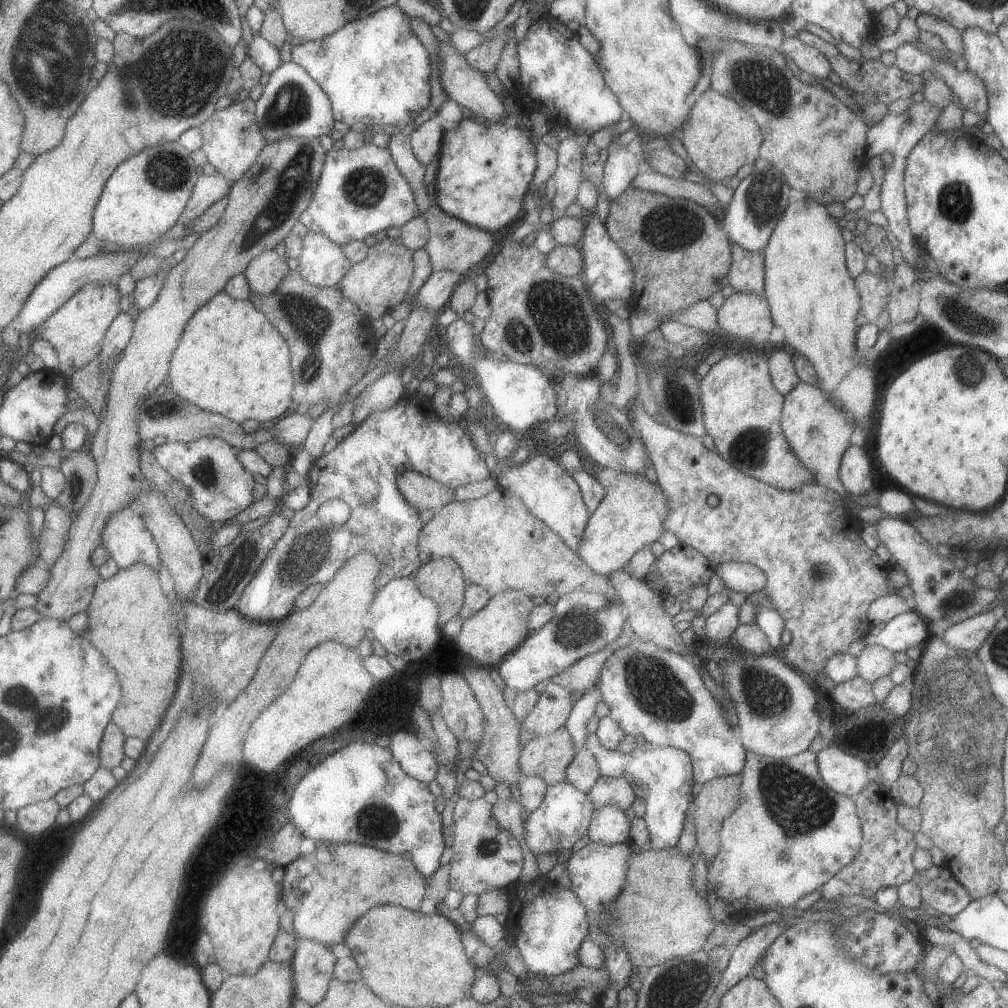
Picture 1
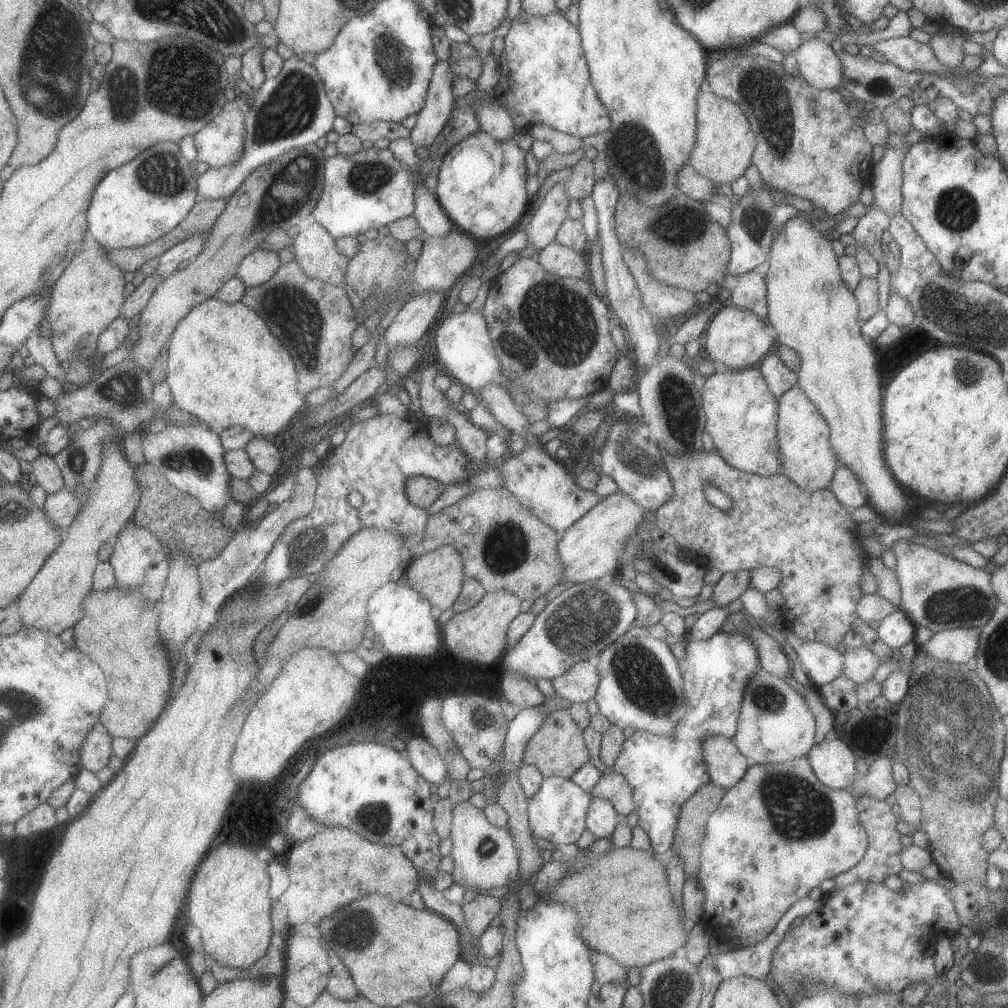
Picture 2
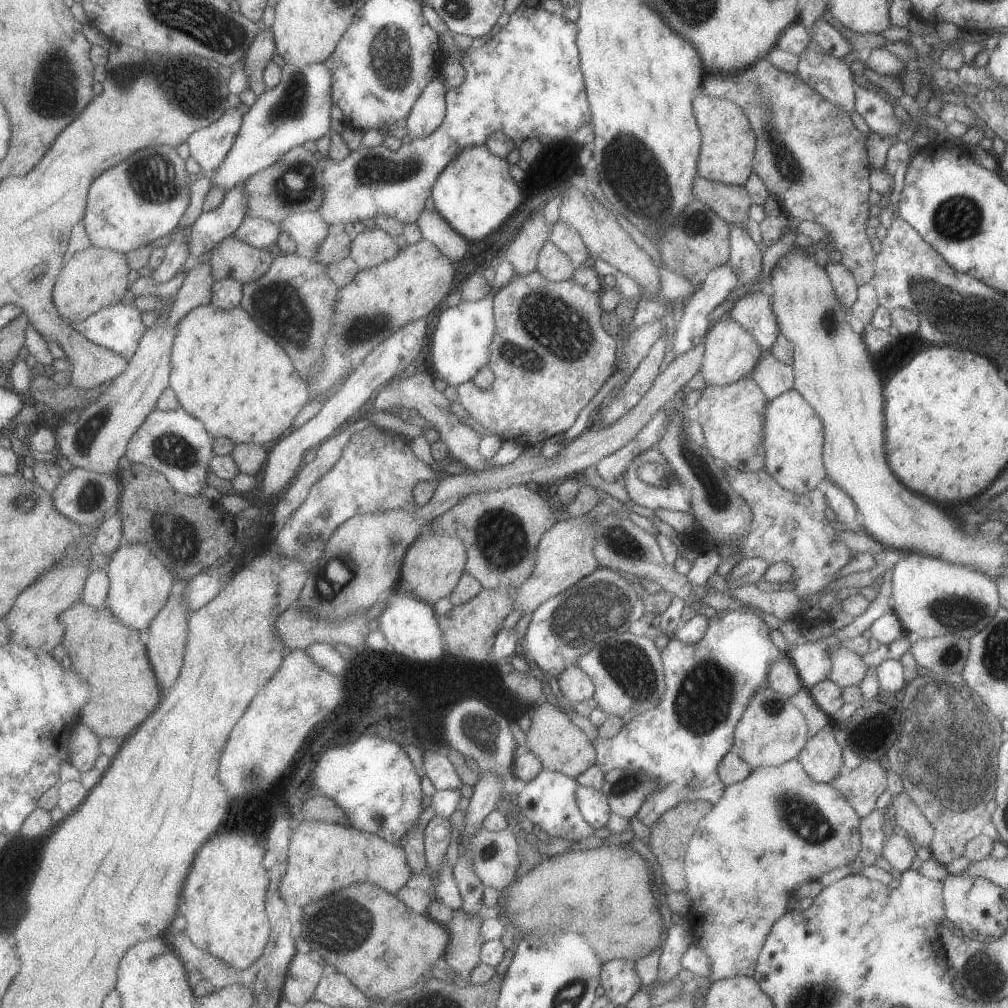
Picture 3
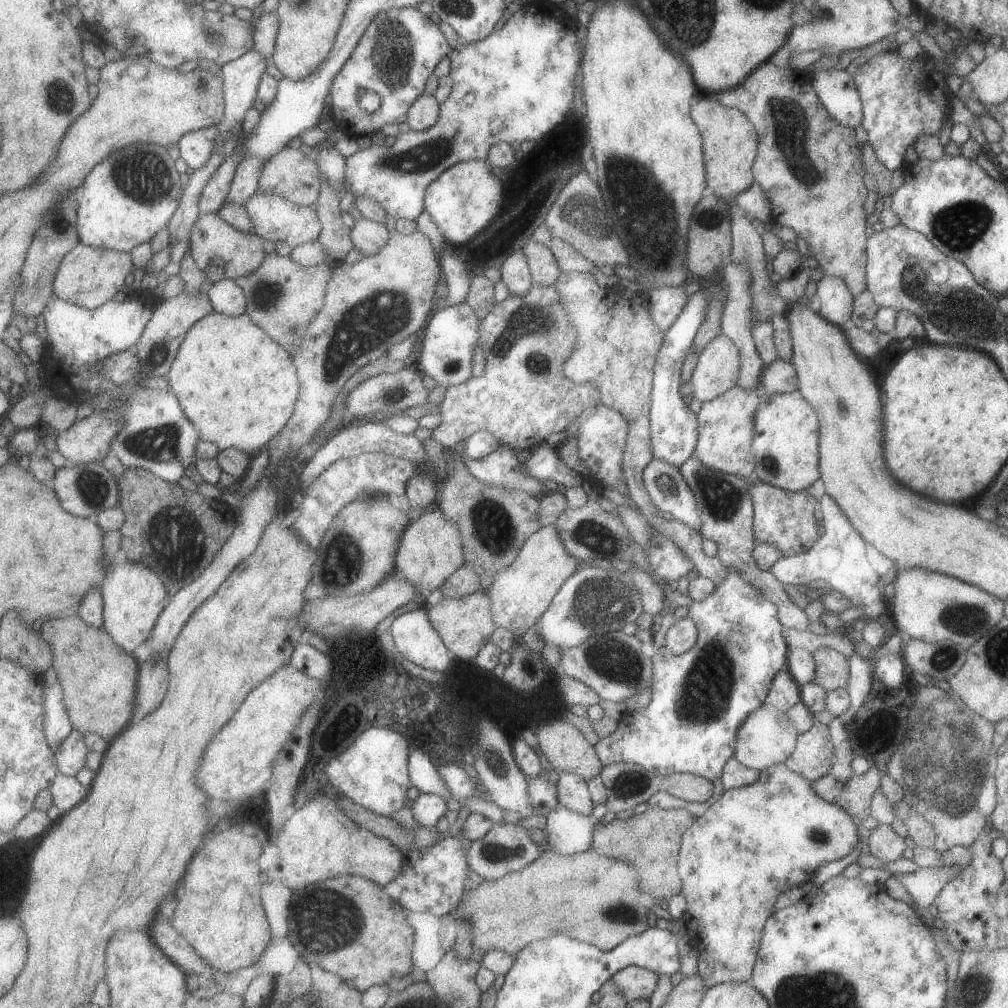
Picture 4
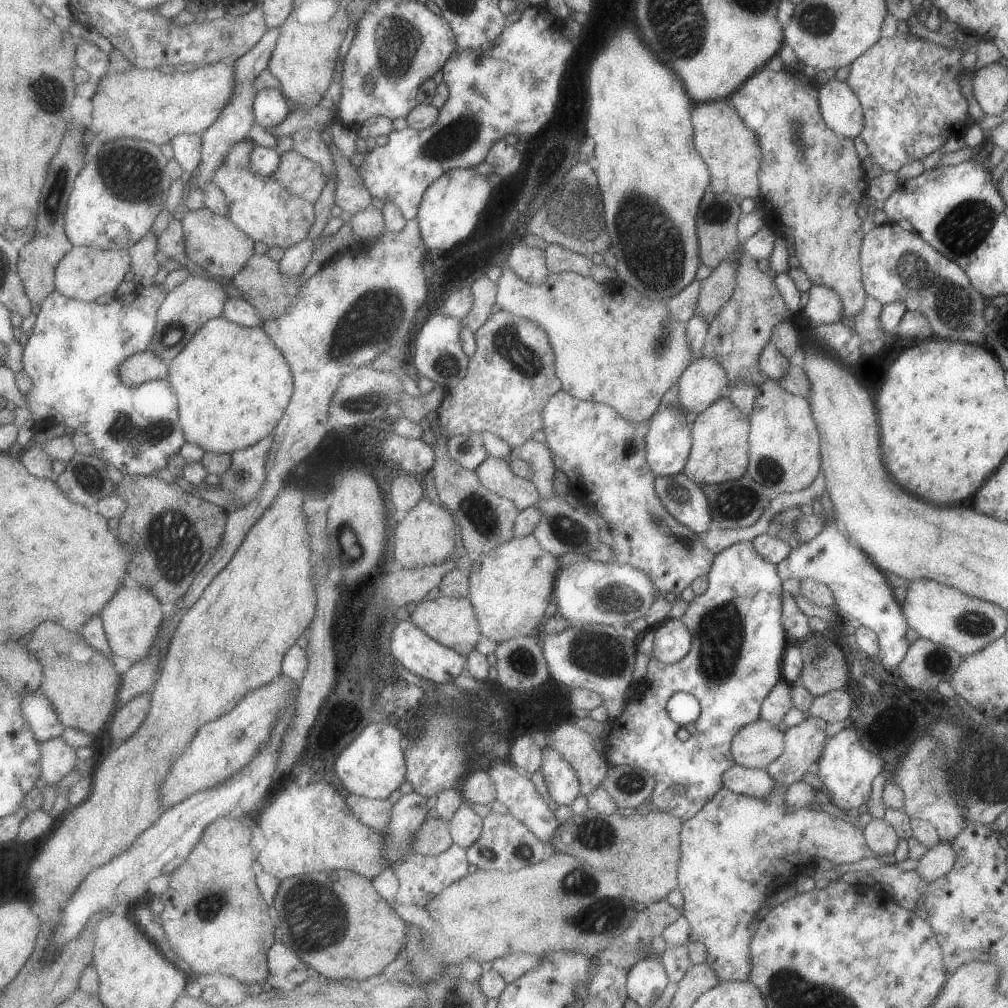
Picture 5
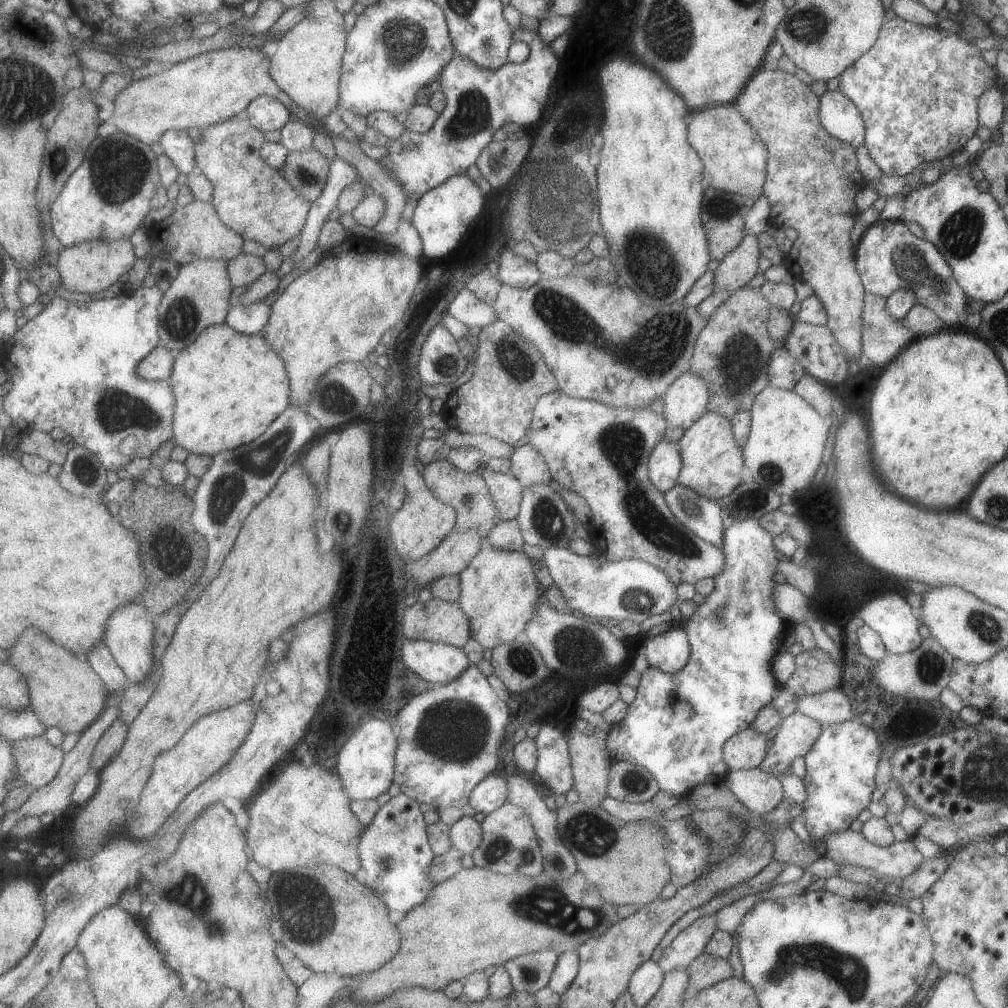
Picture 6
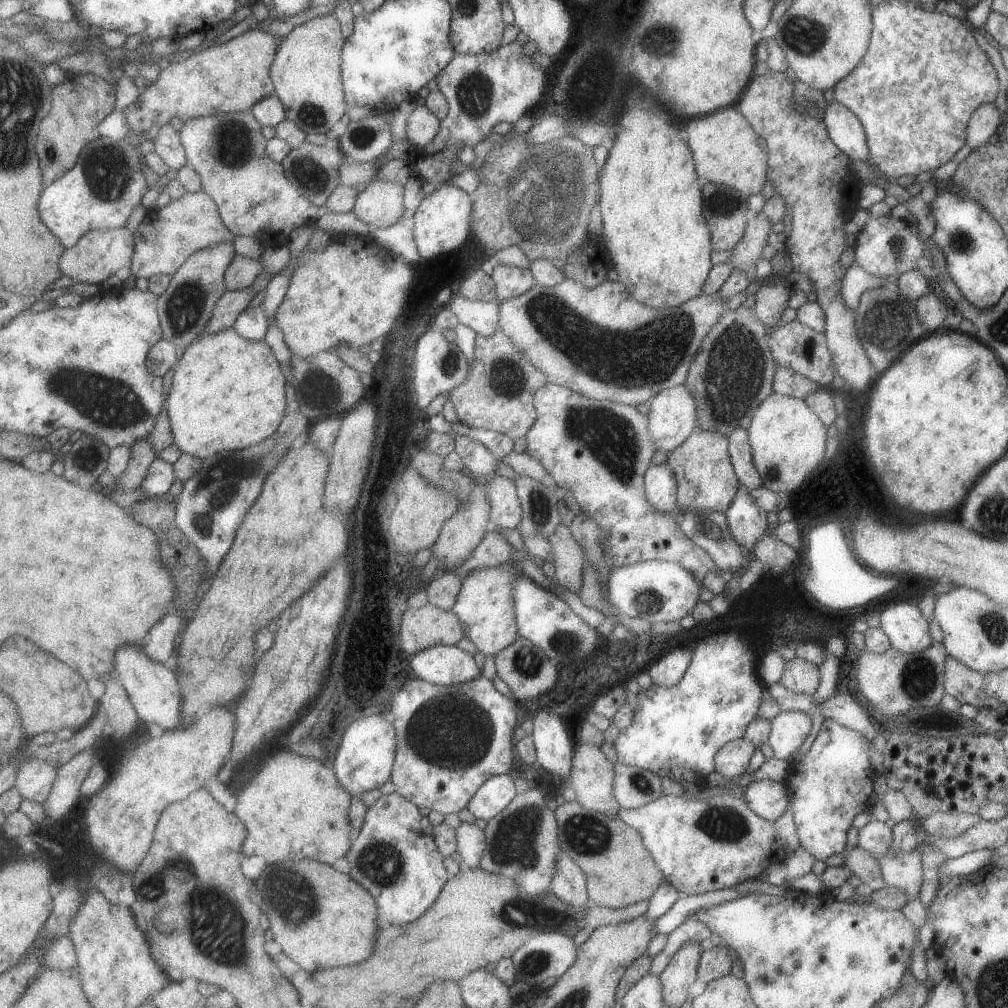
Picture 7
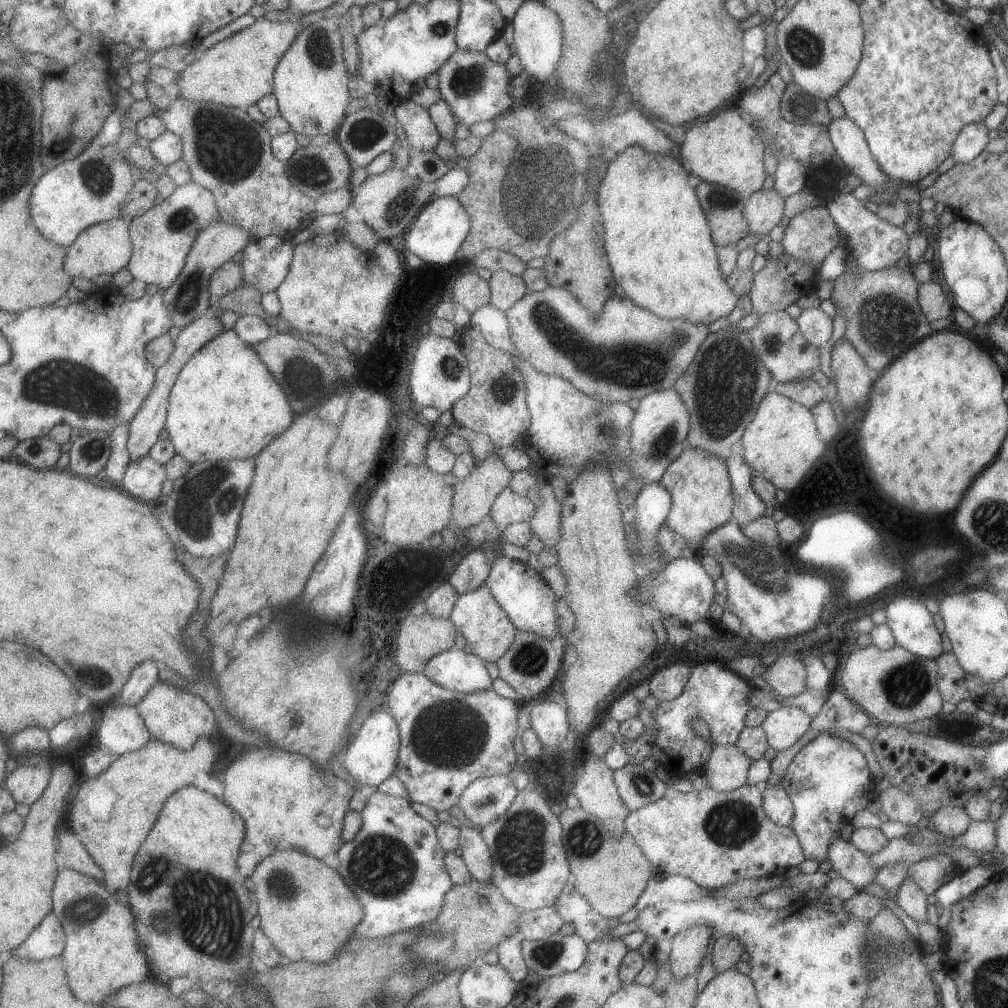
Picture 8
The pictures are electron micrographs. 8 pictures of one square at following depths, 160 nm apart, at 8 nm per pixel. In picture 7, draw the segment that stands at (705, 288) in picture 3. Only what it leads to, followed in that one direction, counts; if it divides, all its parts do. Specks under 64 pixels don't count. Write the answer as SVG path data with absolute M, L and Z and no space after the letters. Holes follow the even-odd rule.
M667 462L649 465L644 472L644 491L652 507L666 512L676 506L676 480Z

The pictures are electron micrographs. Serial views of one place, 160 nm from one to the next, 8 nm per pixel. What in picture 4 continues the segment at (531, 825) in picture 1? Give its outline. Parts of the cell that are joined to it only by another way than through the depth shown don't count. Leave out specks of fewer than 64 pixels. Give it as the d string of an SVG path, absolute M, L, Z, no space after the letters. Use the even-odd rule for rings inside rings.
M539 772L535 777L527 782L527 794L529 794L529 804L539 816L547 816L551 808L557 808L558 802L555 798L555 782L557 782L557 772Z

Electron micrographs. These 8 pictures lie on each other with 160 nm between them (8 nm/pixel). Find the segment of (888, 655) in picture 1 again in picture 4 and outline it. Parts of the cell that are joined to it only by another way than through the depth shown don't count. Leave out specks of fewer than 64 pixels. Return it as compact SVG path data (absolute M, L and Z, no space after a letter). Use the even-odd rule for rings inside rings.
M819 647L812 653L815 662L815 674L811 683L817 684L825 692L836 689L846 689L848 680L848 658L831 648Z

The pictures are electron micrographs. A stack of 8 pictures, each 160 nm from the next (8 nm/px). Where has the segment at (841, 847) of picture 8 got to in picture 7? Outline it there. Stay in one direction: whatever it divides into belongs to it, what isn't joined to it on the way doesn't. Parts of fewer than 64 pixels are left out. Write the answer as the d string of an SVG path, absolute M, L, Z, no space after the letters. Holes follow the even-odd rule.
M848 847L843 850L843 855L843 864L846 869L849 869L851 874L859 877L862 884L866 884L872 891L886 887L878 862L870 853L859 847Z

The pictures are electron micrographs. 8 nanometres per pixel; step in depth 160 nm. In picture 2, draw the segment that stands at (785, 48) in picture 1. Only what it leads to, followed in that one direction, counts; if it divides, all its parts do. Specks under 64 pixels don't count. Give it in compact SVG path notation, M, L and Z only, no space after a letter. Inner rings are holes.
M818 39L801 43L793 55L798 64L800 76L812 87L818 89L842 86L842 68L835 52Z

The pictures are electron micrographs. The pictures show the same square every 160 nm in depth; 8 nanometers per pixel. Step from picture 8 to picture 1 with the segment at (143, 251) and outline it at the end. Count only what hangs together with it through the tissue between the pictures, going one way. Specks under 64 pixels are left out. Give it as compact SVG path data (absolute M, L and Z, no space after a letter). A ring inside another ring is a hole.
M271 249L252 260L245 274L253 294L269 296L278 290L291 271L288 255L279 256L274 249Z

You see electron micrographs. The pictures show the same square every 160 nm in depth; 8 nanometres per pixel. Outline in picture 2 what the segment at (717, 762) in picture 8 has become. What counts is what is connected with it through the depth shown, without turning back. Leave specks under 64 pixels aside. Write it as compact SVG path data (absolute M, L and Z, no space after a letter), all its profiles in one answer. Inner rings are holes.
M759 669L743 689L735 734L731 740L752 764L782 763L799 758L814 745L815 721L803 697L785 680Z

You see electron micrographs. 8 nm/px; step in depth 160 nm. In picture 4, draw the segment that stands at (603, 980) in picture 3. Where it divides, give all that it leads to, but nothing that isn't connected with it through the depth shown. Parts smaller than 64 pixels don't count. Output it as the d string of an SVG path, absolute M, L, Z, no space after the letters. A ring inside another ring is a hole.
M631 965L610 976L610 983L628 1002L635 999L649 999L656 989L657 979L658 975L653 971Z

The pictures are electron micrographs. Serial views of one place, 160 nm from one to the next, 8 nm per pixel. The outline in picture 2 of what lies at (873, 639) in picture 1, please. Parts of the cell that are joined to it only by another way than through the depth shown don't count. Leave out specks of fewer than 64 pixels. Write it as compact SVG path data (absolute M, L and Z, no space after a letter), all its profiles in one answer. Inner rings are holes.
M900 609L888 614L879 621L875 630L877 640L886 644L889 648L901 648L903 644L912 641L915 634L915 626L908 616Z

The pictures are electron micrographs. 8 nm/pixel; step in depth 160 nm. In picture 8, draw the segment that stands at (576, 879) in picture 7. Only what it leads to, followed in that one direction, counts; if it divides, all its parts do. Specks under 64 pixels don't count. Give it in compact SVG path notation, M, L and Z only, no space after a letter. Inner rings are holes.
M572 880L563 886L553 907L562 923L571 925L574 934L587 944L601 938L601 934L607 929L609 919L602 918L590 908L587 900L573 888Z

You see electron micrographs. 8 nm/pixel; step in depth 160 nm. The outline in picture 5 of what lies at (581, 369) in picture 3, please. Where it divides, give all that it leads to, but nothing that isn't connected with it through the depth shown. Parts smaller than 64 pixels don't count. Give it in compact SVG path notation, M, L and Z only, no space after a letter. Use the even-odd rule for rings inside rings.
M501 309L489 316L487 324L476 333L476 338L478 351L470 359L467 376L451 385L437 410L439 424L449 438L487 431L499 436L511 448L521 446L543 430L542 412L546 402L562 388L554 371L554 352L551 352L549 338L537 324L531 324L531 320L513 316Z

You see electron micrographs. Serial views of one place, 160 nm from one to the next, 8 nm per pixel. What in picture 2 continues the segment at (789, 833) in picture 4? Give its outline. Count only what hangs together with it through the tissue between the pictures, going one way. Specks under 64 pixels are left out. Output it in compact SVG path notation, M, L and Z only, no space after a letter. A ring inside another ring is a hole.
M806 755L782 763L751 763L743 776L726 790L717 808L706 820L706 833L700 844L701 858L699 858L699 876L697 876L697 880L699 880L701 888L703 888L703 894L705 894L703 916L699 924L703 926L709 936L717 936L717 938L722 938L731 944L734 943L738 946L737 949L740 949L742 945L743 947L750 947L752 944L758 943L773 930L777 921L787 912L793 902L807 897L808 892L815 886L819 886L826 878L834 878L835 875L855 866L864 857L864 852L867 850L868 842L866 837L866 832L858 821L854 796L849 790L832 789L821 784L813 774Z

